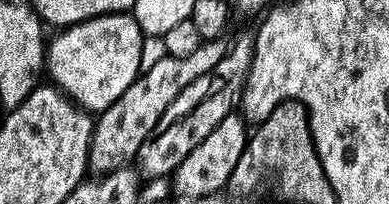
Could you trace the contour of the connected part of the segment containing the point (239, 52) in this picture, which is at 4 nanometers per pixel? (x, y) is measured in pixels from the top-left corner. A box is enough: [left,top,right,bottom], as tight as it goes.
[135,29,254,179]

